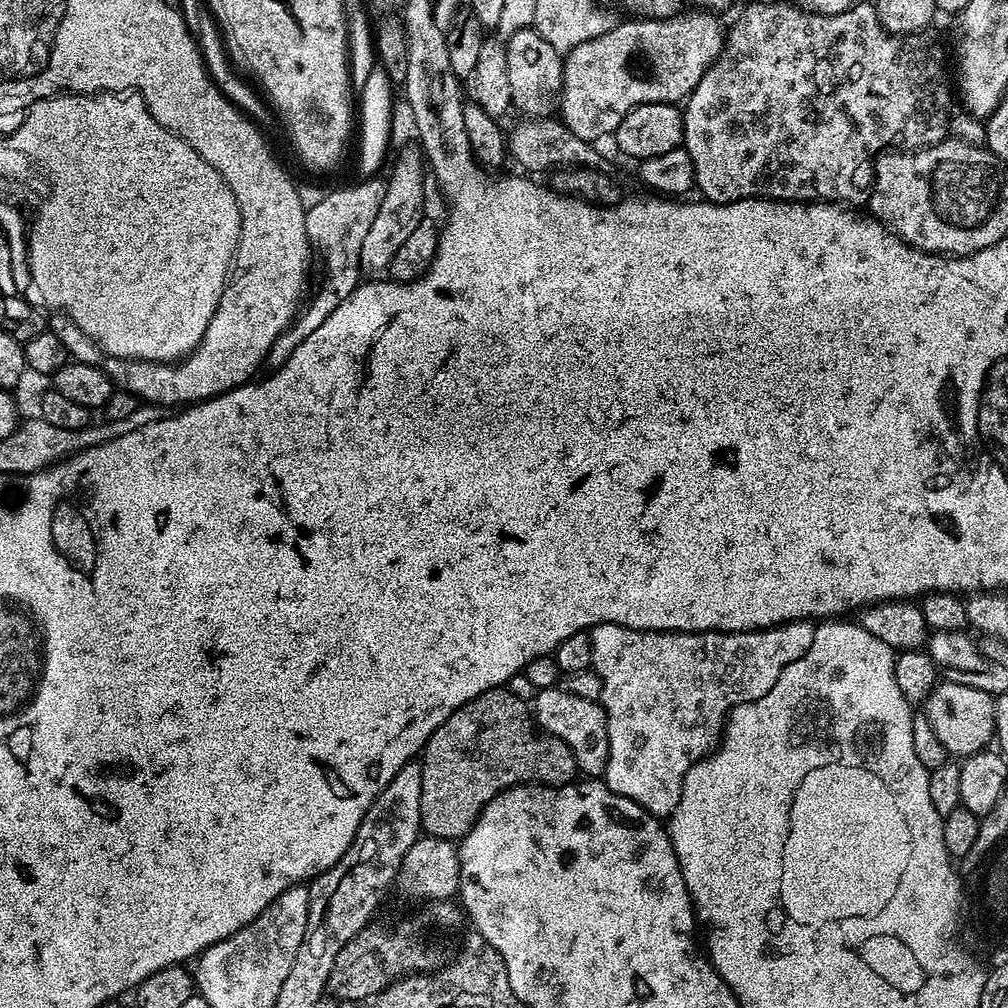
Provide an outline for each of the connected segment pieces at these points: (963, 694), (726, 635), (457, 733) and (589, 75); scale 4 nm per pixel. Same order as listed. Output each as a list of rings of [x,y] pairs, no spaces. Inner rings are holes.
[[[949,680],[937,683],[922,705],[922,714],[930,726],[934,726],[938,742],[942,742],[952,758],[973,756],[975,752],[985,751],[996,735],[996,697],[986,694],[986,690],[974,690],[974,686],[962,686]]]
[[[792,620],[757,632],[643,632],[617,624],[591,629],[592,666],[602,682],[598,701],[606,714],[610,754],[603,781],[614,794],[638,802],[657,818],[667,818],[678,806],[682,782],[697,762],[719,745],[728,713],[742,702],[762,698],[778,682],[790,662],[798,662],[816,637],[812,620]]]
[[[504,686],[486,690],[486,694],[478,694],[478,698],[454,710],[424,744],[419,765],[422,770],[420,827],[429,836],[453,842],[463,838],[474,826],[482,809],[507,788],[516,784],[571,784],[578,776],[570,746],[558,738],[541,734],[529,705],[514,698],[514,694],[510,694]]]
[[[705,10],[681,11],[675,16],[663,18],[621,19],[612,29],[601,37],[574,46],[563,57],[564,87],[558,93],[559,119],[578,138],[589,142],[600,142],[603,136],[611,137],[617,126],[639,104],[674,104],[687,101],[688,96],[702,82],[702,74],[720,56],[726,39],[725,25],[720,25],[721,17]],[[640,52],[648,63],[649,76],[639,76],[632,69],[632,59]]]

